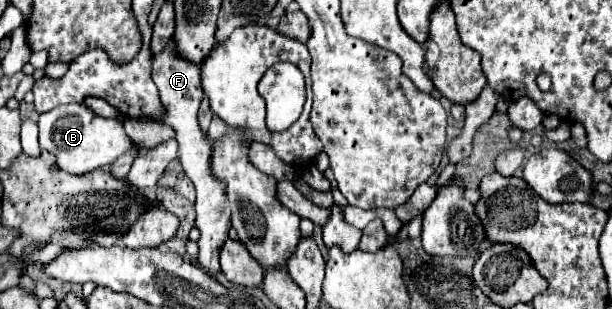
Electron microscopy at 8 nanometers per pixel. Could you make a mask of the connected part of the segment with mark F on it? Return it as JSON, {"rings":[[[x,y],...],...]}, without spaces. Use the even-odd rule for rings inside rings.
{"rings":[[[170,41],[166,49],[158,53],[152,61],[152,81],[158,87],[160,103],[164,107],[164,113],[154,121],[160,125],[170,125],[174,129],[178,141],[178,159],[196,187],[196,227],[200,229],[198,265],[210,275],[216,275],[220,271],[218,263],[220,249],[228,239],[232,221],[230,221],[230,201],[226,185],[212,173],[212,143],[206,139],[206,131],[198,125],[198,107],[204,97],[200,83],[200,69],[194,63],[176,57],[174,45]]]}

